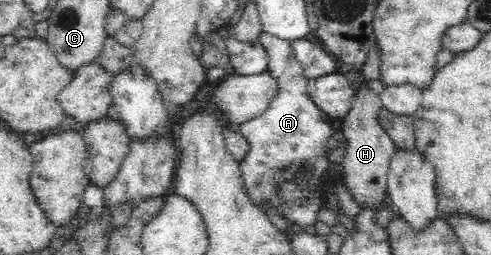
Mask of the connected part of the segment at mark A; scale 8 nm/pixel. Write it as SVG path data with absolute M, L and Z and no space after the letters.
M264 32L260 34L259 41L267 50L269 56L267 70L277 80L279 91L260 116L255 116L239 126L240 134L243 134L249 142L248 154L239 163L245 189L254 203L260 205L262 202L267 202L276 206L285 219L295 222L298 226L310 226L312 229L317 222L316 210L322 206L324 199L312 196L301 206L286 205L282 202L280 194L280 186L284 184L284 180L276 176L282 176L282 170L286 174L290 166L295 166L296 172L312 168L310 175L306 176L308 180L322 178L324 182L328 182L326 180L330 165L328 156L338 142L335 138L338 131L325 120L323 112L309 97L306 87L308 78L303 75L302 66L290 49L290 42Z

